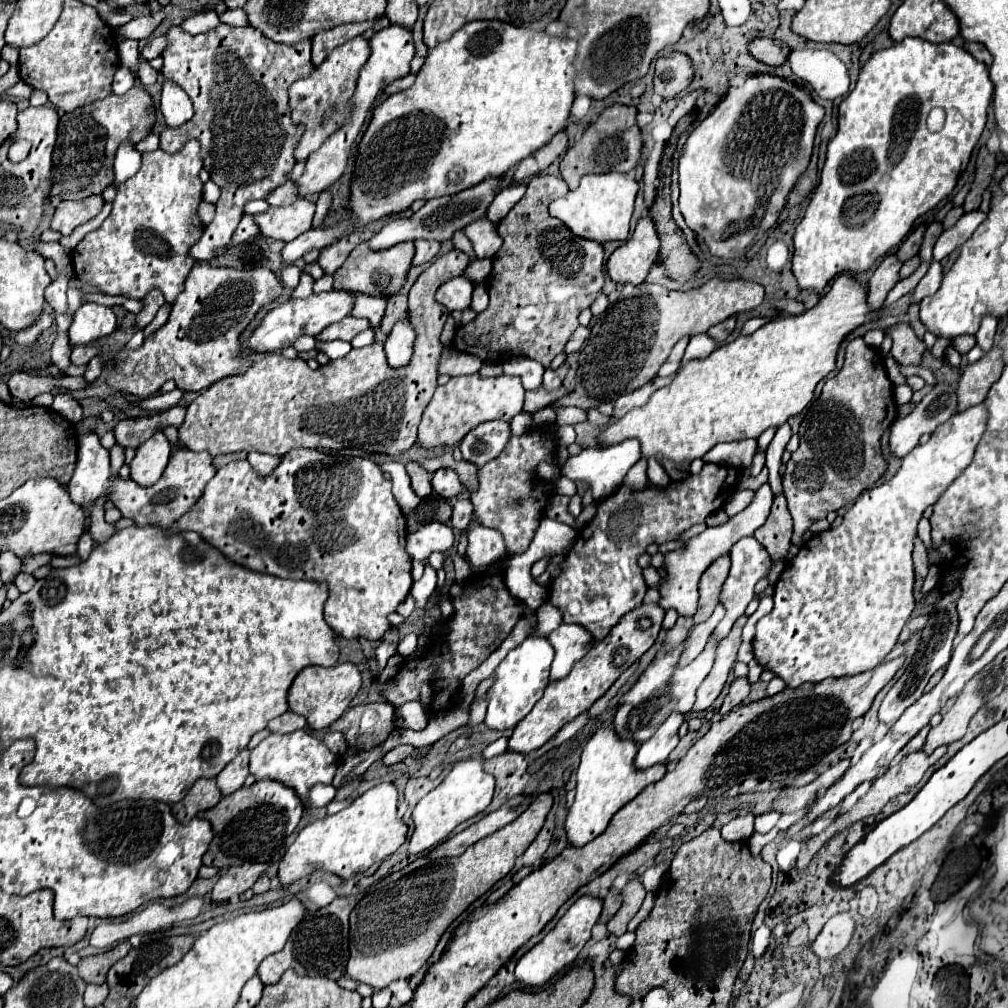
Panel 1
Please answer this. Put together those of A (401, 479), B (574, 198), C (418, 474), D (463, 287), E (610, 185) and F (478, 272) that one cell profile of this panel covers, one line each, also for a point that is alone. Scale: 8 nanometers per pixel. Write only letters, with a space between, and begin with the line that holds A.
A
B E
C
D
F

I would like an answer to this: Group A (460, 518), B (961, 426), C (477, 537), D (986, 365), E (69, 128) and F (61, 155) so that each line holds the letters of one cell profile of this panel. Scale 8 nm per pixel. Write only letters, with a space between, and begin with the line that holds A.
A
B
C
D
E F

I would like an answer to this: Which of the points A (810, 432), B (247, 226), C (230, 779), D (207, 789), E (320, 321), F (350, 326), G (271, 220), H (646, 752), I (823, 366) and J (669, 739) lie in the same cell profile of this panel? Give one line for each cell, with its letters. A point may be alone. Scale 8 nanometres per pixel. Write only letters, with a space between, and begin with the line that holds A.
A
B
C
D
E
F
G
H J
I

